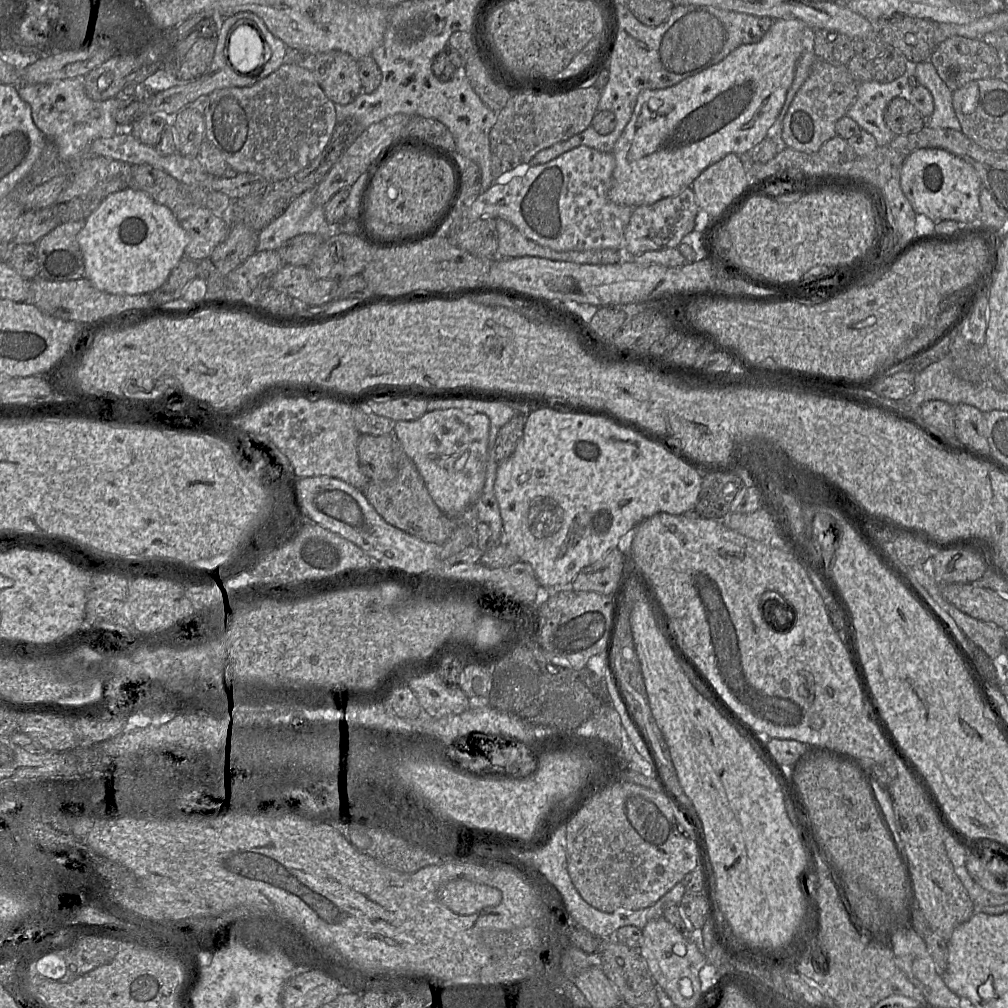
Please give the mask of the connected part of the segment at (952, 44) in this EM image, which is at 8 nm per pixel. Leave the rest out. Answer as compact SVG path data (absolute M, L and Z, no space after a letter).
M960 36L948 38L936 47L929 61L952 92L974 80L1000 77L1002 73L1002 55L982 39L974 40Z

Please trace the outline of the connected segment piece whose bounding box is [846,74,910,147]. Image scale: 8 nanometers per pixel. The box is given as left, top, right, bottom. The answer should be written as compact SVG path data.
M907 74L889 83L880 83L875 79L859 83L857 97L846 115L861 129L872 134L878 146L885 146L896 137L884 121L885 109L894 98L905 94L908 89Z

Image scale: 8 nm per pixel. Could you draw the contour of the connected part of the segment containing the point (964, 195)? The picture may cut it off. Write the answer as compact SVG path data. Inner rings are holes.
M922 148L913 151L901 167L900 185L914 211L934 222L953 220L969 224L981 213L982 182L977 171L962 158L943 149Z

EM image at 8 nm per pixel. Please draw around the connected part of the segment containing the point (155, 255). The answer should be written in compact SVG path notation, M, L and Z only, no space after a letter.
M127 187L126 189L108 195L99 204L99 206L85 219L84 227L77 235L77 241L84 259L84 278L88 279L94 287L96 287L98 290L110 294L139 295L150 294L151 292L159 288L167 280L171 271L183 258L185 248L190 242L190 237L169 208L155 202L145 192L133 187Z

